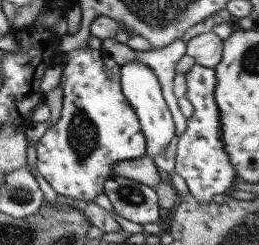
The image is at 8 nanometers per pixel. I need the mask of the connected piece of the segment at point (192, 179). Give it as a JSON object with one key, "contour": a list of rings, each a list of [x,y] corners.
{"contour":[[[195,64],[186,73],[187,93],[186,98],[193,104],[195,113],[187,119],[187,130],[179,135],[177,152],[175,152],[175,170],[185,179],[188,190],[193,197],[201,203],[211,202],[213,195],[228,193],[233,181],[235,181],[235,169],[229,163],[227,151],[221,135],[221,115],[215,103],[216,71],[211,67],[203,67]]]}

